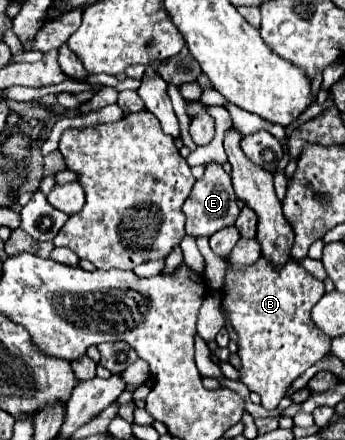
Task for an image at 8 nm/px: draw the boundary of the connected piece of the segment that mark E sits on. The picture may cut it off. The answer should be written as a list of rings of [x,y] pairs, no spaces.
[[[206,164],[204,176],[196,180],[182,210],[186,214],[186,234],[190,236],[212,236],[214,232],[232,226],[240,214],[240,208],[236,204],[236,194],[230,182],[230,174],[226,174],[218,164]]]

